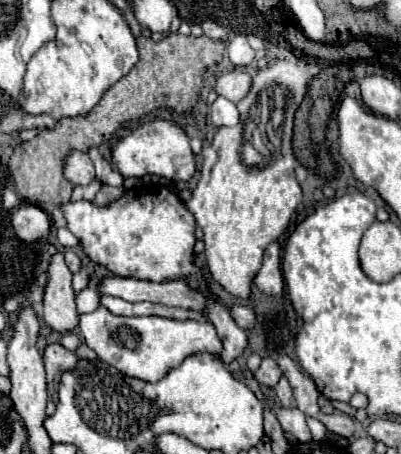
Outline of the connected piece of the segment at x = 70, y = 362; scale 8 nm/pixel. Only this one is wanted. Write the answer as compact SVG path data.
M50 343L44 349L44 365L46 365L46 379L48 379L48 407L46 415L54 413L56 399L58 399L58 381L64 371L76 367L76 355L68 349L64 349L60 343Z

